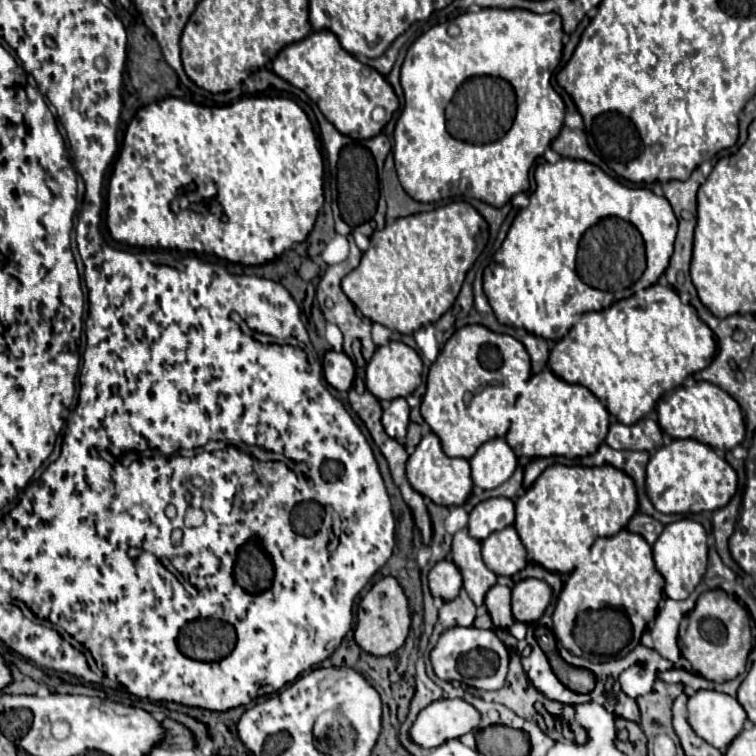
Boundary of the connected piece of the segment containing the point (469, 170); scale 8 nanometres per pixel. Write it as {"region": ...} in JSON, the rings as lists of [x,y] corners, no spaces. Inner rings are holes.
{"region":[[[480,9],[476,13],[464,13],[456,17],[454,25],[460,31],[456,37],[448,33],[446,25],[434,25],[432,29],[428,29],[410,45],[402,63],[400,83],[404,89],[404,109],[394,127],[392,147],[396,173],[404,191],[408,191],[408,195],[412,195],[412,199],[420,203],[438,203],[438,199],[442,197],[442,187],[450,183],[452,187],[458,187],[462,195],[480,199],[492,207],[502,207],[516,193],[528,191],[530,169],[524,167],[532,167],[534,161],[542,157],[544,149],[552,143],[552,139],[560,133],[564,125],[564,101],[550,85],[550,79],[562,57],[562,19],[556,13],[538,15],[526,9]],[[476,75],[506,79],[514,87],[518,101],[518,111],[510,131],[502,139],[486,145],[470,145],[464,141],[456,141],[446,131],[446,105],[452,101],[456,89],[468,77]]]}

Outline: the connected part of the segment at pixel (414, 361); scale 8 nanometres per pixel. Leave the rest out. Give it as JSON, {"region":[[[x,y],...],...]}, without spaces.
{"region":[[[402,341],[378,347],[366,367],[366,387],[376,399],[396,399],[410,395],[420,385],[422,359]]]}

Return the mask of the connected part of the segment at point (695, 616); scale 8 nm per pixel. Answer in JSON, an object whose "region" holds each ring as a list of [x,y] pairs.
{"region":[[[722,589],[704,591],[690,611],[686,635],[680,639],[680,651],[692,663],[692,669],[714,683],[730,681],[744,673],[750,649],[752,637],[746,609]]]}

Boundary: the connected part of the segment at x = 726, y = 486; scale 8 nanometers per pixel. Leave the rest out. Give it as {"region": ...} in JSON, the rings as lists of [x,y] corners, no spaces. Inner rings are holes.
{"region":[[[674,439],[670,445],[660,447],[646,465],[646,491],[652,505],[660,513],[700,513],[724,507],[736,493],[736,471],[716,455],[716,451],[694,439]]]}

